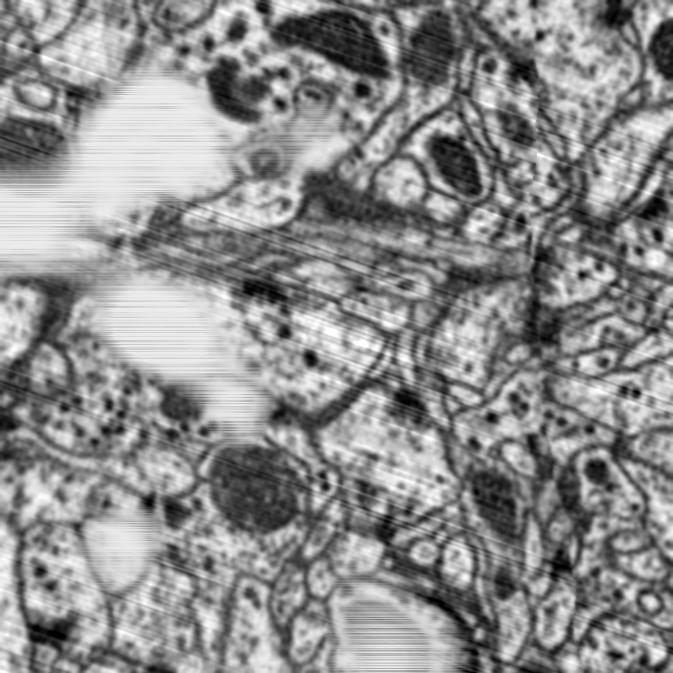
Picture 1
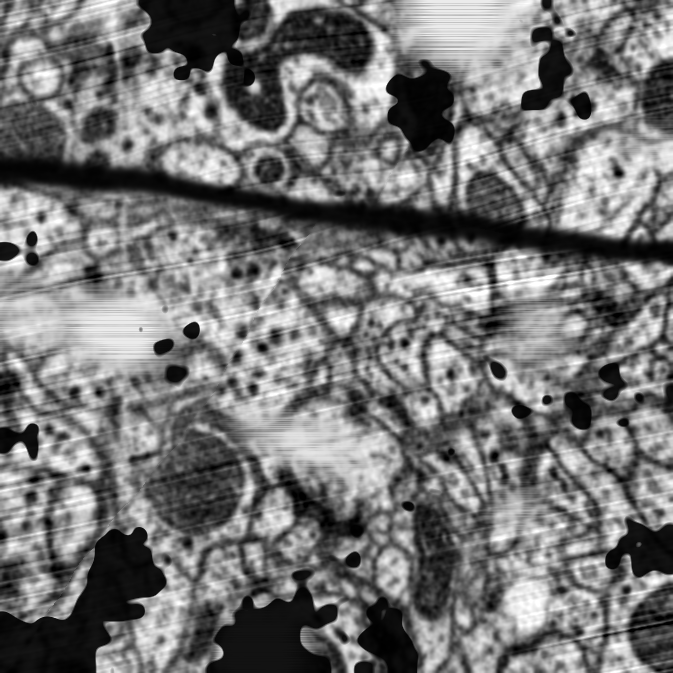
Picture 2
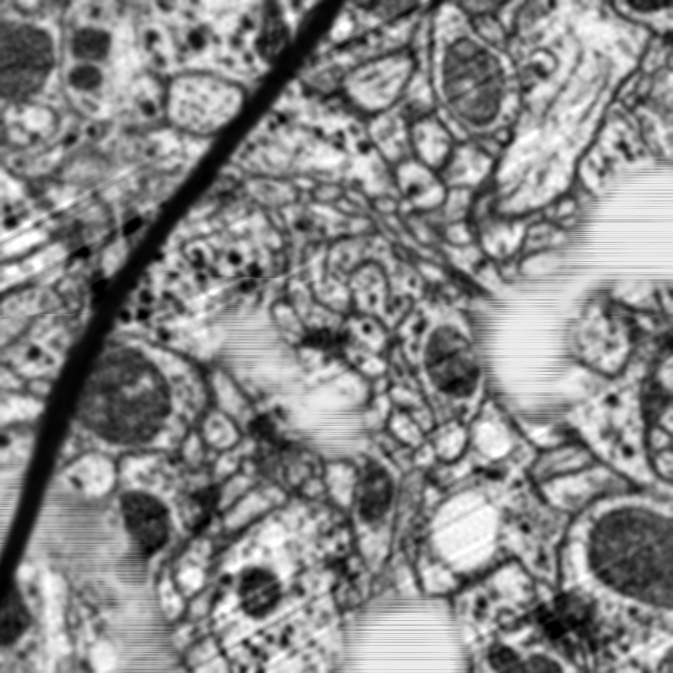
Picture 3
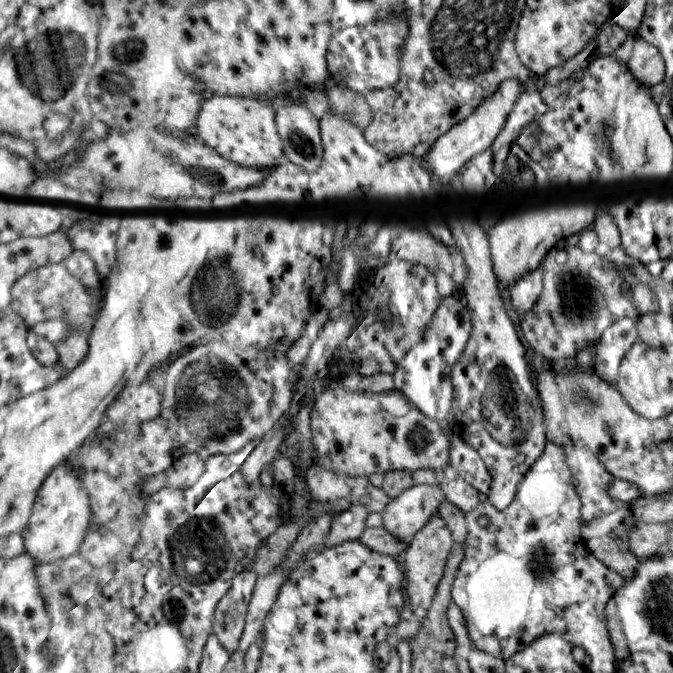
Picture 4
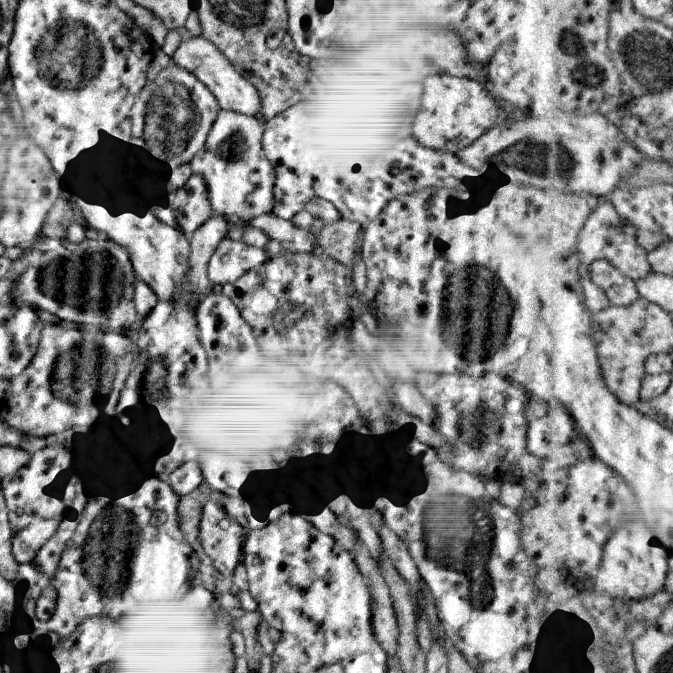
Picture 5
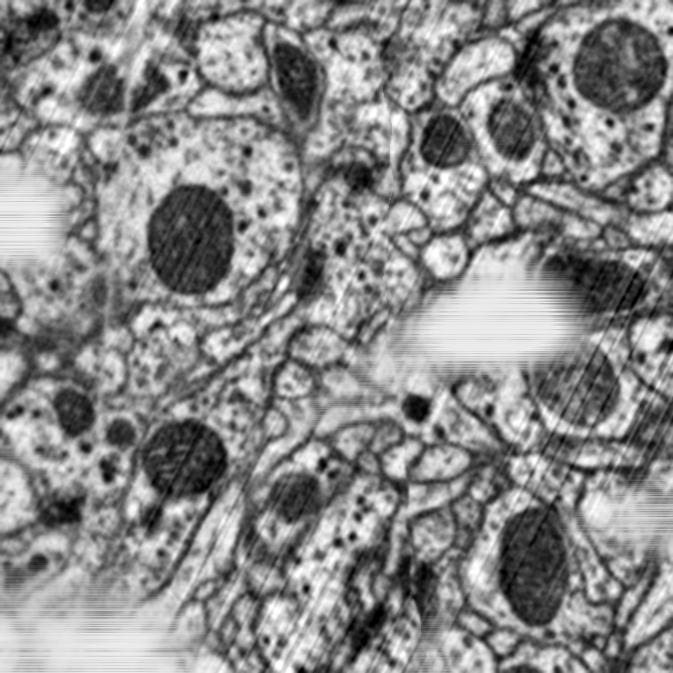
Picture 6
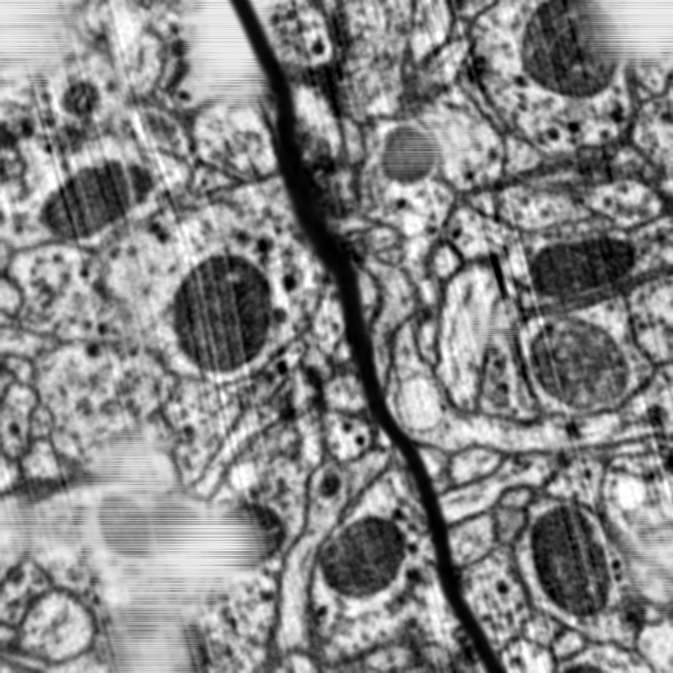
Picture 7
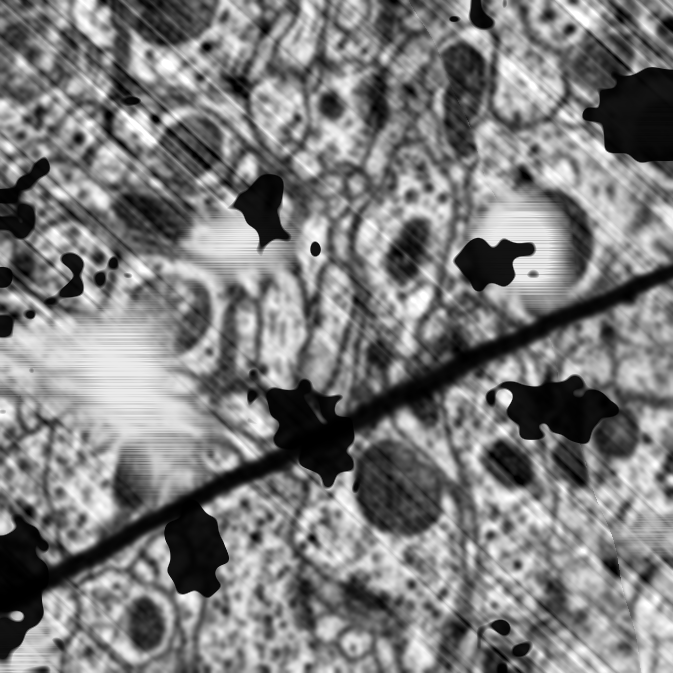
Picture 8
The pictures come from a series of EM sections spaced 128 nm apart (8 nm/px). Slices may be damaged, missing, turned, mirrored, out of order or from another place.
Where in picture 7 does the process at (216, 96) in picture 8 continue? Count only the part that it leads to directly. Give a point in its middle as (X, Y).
(522, 158)

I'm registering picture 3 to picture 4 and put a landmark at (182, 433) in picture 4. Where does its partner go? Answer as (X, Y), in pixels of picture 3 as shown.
(78, 426)

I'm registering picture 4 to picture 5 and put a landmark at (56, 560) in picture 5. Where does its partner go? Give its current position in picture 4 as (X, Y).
(593, 587)

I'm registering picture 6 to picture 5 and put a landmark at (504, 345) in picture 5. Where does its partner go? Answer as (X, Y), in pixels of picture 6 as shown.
(159, 275)

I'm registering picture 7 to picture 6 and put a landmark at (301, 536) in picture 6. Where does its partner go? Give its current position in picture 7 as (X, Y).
(380, 593)

